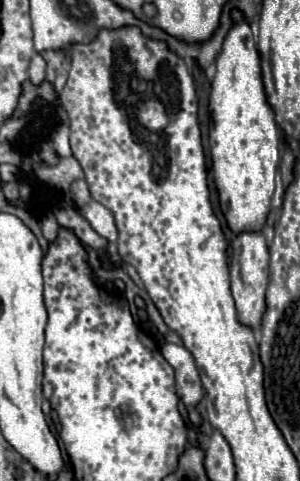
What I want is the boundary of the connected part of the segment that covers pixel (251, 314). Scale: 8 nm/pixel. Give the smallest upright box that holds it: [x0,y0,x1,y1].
[230,232,270,328]

